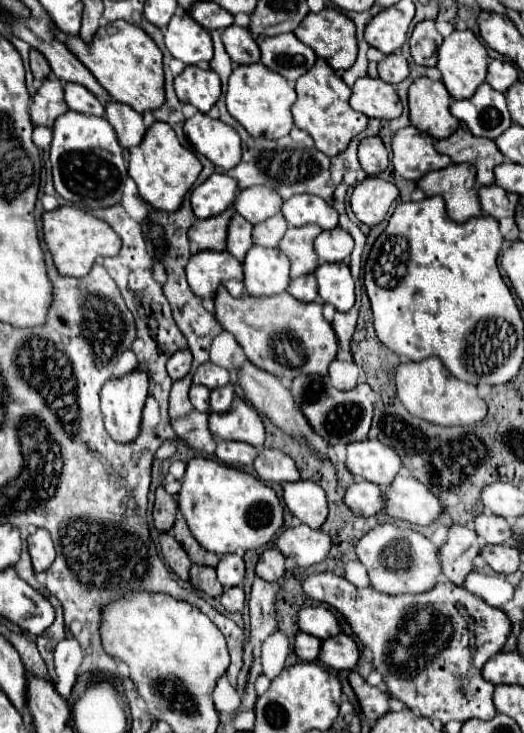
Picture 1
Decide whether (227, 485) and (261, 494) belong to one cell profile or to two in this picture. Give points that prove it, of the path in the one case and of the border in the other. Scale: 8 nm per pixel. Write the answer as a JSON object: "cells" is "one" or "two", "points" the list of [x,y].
{"cells":"one","points":[[246,501]]}

